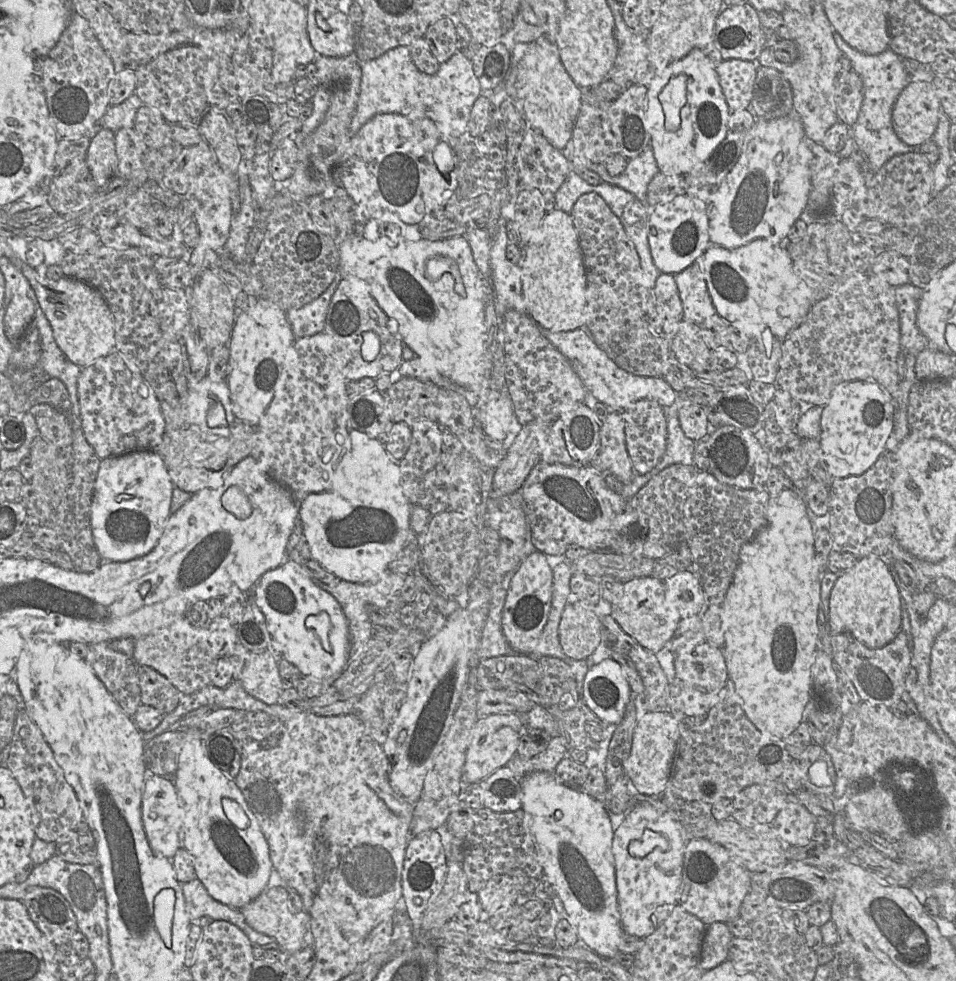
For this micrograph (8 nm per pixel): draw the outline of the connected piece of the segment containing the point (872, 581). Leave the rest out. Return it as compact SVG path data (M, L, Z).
M876 555L864 556L837 578L830 594L829 626L831 634L850 634L869 648L884 647L895 639L902 630L901 595L892 578L888 559Z

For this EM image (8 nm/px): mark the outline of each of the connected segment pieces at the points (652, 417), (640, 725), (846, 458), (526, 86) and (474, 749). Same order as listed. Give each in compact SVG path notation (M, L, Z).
M642 399L622 410L625 441L636 474L651 471L664 455L667 422L664 409L656 401Z
M646 712L634 728L632 747L628 758L628 777L639 794L653 795L669 784L672 762L679 740L679 722L670 712Z
M853 380L840 383L833 390L828 403L823 406L821 415L821 426L819 442L823 451L825 462L828 466L830 474L834 478L845 478L848 476L859 476L869 470L877 461L879 456L886 450L886 443L894 431L895 424L895 402L890 393L879 383L874 380Z
M539 38L529 43L527 51L517 63L516 89L524 108L524 118L528 124L540 132L555 148L562 151L572 139L574 124L582 104L582 89L573 81L560 59L558 47L547 38Z
M515 713L491 714L477 720L463 767L463 784L479 783L497 769L506 766L516 755L519 738L524 729L524 717Z

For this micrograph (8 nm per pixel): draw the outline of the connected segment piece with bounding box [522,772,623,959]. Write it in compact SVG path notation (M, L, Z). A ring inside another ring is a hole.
M533 772L522 782L522 810L530 816L543 874L560 897L579 942L603 958L615 957L623 930L612 853L614 832L604 803L561 784L553 773Z

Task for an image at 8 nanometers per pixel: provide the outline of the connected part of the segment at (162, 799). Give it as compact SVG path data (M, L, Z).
M154 775L145 781L142 795L142 820L154 855L172 861L181 847L183 808L171 779Z

